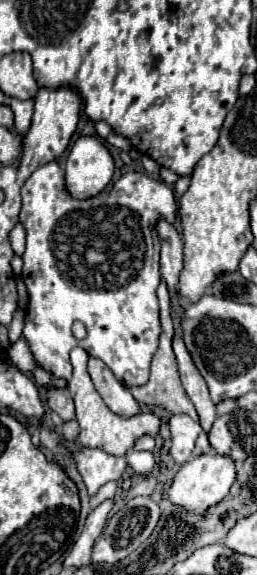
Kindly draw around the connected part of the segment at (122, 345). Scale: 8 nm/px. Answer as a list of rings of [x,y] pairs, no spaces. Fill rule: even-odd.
[[[49,162],[41,168],[37,168],[27,182],[21,188],[21,214],[19,214],[19,222],[25,226],[27,232],[27,248],[23,254],[23,282],[27,286],[29,292],[29,304],[27,304],[27,316],[25,316],[25,328],[23,328],[23,338],[29,346],[29,350],[33,352],[35,360],[47,368],[49,372],[53,372],[57,378],[71,378],[71,362],[69,362],[69,352],[75,346],[81,346],[89,352],[89,356],[103,360],[109,370],[115,374],[117,380],[125,380],[129,386],[143,386],[149,380],[149,366],[151,366],[151,356],[157,350],[159,344],[159,334],[161,334],[161,324],[159,324],[159,304],[157,304],[157,286],[161,280],[161,272],[159,272],[159,246],[153,246],[153,232],[155,232],[155,222],[159,216],[165,216],[169,222],[175,220],[175,212],[177,212],[177,204],[173,198],[173,192],[163,184],[157,182],[141,172],[127,172],[123,174],[107,192],[99,194],[99,200],[75,200],[67,190],[65,190],[65,172],[57,162]],[[73,322],[83,322],[87,328],[87,336],[83,340],[77,340],[71,332],[71,324]]]

